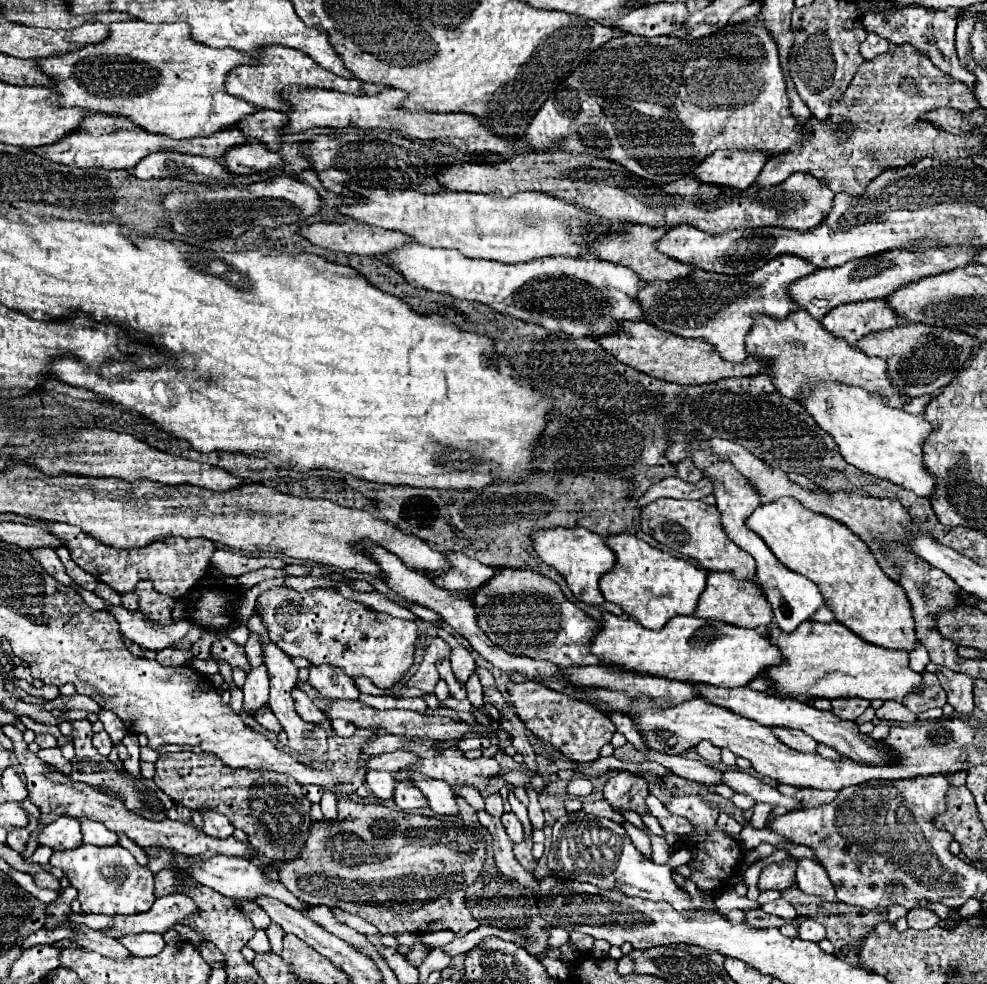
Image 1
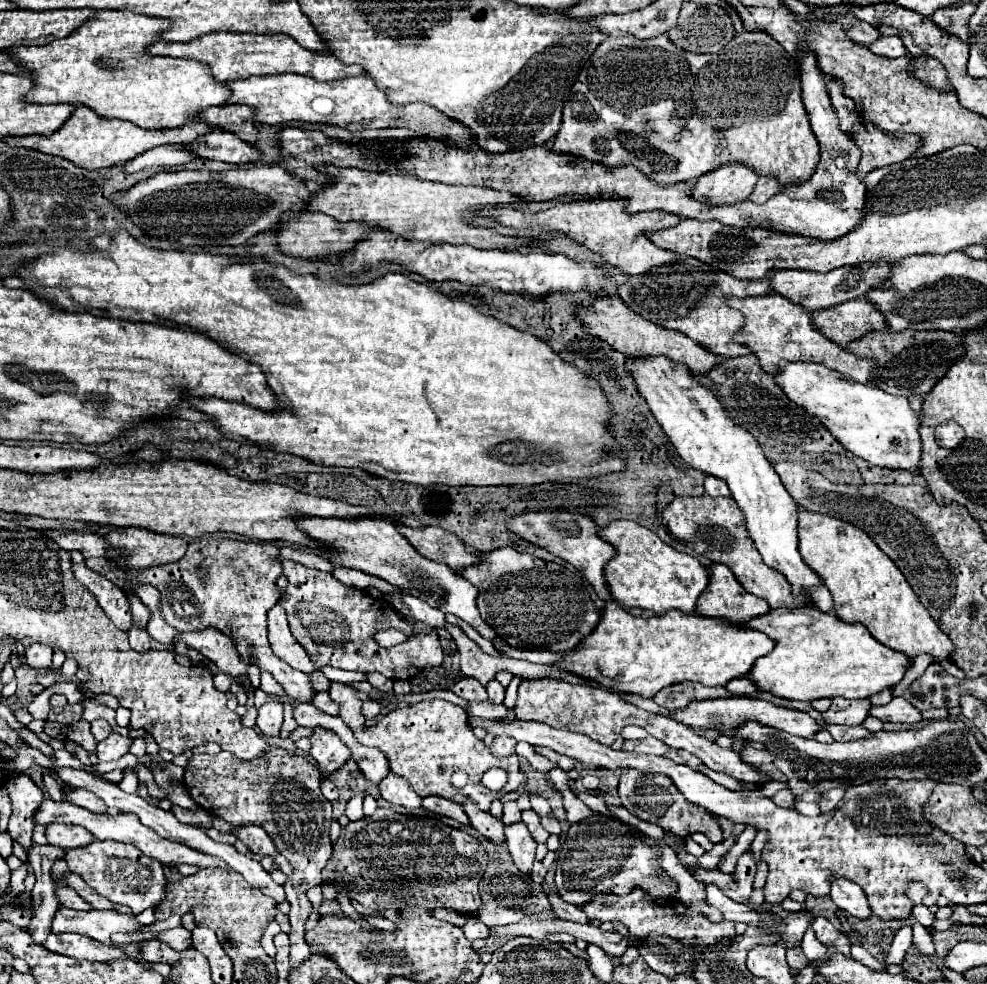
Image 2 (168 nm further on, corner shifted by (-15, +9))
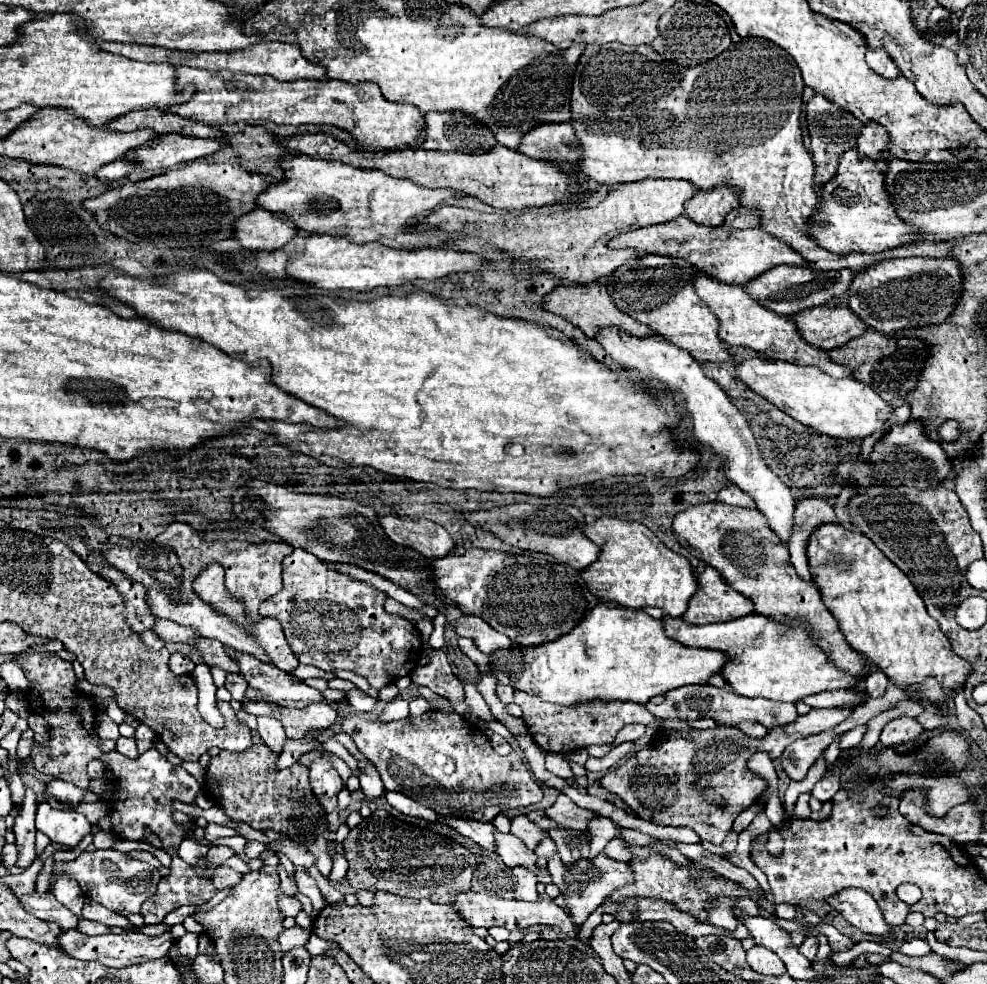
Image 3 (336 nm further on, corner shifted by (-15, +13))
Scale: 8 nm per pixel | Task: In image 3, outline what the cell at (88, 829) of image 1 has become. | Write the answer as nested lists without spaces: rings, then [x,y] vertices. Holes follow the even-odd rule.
[[[53,779],[47,789],[45,789],[45,799],[47,797],[55,797],[59,803],[65,805],[77,805],[83,801],[83,795],[87,791],[79,789],[77,785],[73,785],[71,781],[61,781],[61,779]]]

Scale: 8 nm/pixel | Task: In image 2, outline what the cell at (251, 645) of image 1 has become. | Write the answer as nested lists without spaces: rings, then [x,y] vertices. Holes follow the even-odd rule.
[[[47,531],[47,535],[67,551],[81,551],[85,563],[93,571],[105,575],[109,581],[113,581],[115,585],[119,585],[119,589],[127,593],[135,593],[135,587],[139,583],[157,587],[161,593],[159,611],[163,619],[177,631],[203,631],[203,627],[219,627],[219,631],[223,631],[223,635],[231,635],[233,641],[247,641],[253,647],[251,655],[257,659],[259,669],[271,673],[289,697],[301,699],[303,703],[311,703],[315,693],[309,685],[309,677],[277,659],[267,641],[267,611],[281,597],[281,591],[275,583],[281,575],[277,545],[205,535],[189,541],[189,549],[183,559],[167,565],[139,569],[133,579],[127,579],[127,571],[119,569],[121,553],[111,559],[111,545],[105,543],[101,535],[89,531],[67,535],[61,531]]]

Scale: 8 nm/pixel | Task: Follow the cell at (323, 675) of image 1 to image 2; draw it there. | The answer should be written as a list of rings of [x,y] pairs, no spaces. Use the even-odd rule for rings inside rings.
[[[331,683],[329,697],[339,705],[339,717],[353,731],[355,739],[361,745],[379,749],[389,761],[389,771],[393,775],[405,777],[409,781],[411,789],[419,797],[437,795],[437,797],[451,799],[459,805],[473,801],[479,805],[481,811],[489,811],[489,805],[495,799],[501,799],[505,793],[527,791],[527,777],[519,769],[519,757],[509,755],[509,757],[499,759],[499,757],[491,755],[491,751],[485,747],[485,743],[473,735],[473,729],[467,723],[465,709],[461,709],[453,703],[433,699],[433,701],[421,701],[417,705],[407,707],[407,717],[401,717],[401,721],[391,721],[391,739],[387,739],[387,725],[383,727],[383,725],[367,725],[365,723],[365,717],[361,713],[361,701],[357,699],[355,689],[351,689],[349,685],[343,685],[343,683]],[[491,767],[501,767],[509,775],[505,789],[499,793],[489,791],[481,783],[483,773]],[[459,771],[467,775],[467,783],[463,787],[455,787],[451,783],[451,777]]]

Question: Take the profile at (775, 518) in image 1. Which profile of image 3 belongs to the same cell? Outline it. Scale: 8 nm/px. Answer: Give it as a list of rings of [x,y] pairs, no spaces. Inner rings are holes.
[[[823,523],[809,537],[807,559],[821,599],[835,615],[847,643],[875,663],[887,677],[911,685],[927,675],[935,675],[947,691],[965,683],[971,665],[953,653],[947,635],[929,617],[913,583],[871,539],[845,529],[841,523]]]

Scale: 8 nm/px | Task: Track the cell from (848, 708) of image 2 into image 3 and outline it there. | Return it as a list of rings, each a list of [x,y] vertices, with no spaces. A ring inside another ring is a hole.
[[[851,707],[811,709],[795,723],[789,723],[787,727],[771,729],[765,739],[751,739],[739,729],[719,727],[719,725],[711,731],[699,731],[699,729],[683,731],[683,735],[675,735],[675,739],[665,737],[655,747],[637,751],[623,765],[601,777],[599,783],[609,793],[619,795],[637,817],[653,821],[657,825],[689,827],[703,841],[721,845],[735,817],[741,811],[745,811],[751,803],[755,803],[763,795],[767,785],[761,777],[753,775],[747,769],[745,763],[749,755],[759,749],[769,753],[771,759],[779,759],[781,751],[793,741],[833,729],[839,723],[843,723],[851,713],[853,713]],[[699,787],[715,787],[715,791],[723,795],[723,805],[707,803],[699,795],[697,791]]]

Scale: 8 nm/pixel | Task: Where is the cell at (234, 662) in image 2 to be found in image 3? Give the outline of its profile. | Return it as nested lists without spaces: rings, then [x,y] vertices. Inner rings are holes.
[[[235,653],[233,661],[239,665],[241,675],[249,683],[249,687],[257,689],[259,697],[269,697],[271,703],[279,703],[289,709],[303,709],[309,703],[323,701],[321,693],[305,683],[297,683],[289,677],[289,673],[279,671],[273,665],[259,663],[251,659],[247,653]]]

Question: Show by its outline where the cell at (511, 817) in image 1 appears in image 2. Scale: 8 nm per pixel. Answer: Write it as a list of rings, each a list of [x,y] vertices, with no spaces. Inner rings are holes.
[[[525,823],[507,825],[505,835],[507,835],[507,849],[509,849],[513,863],[525,875],[531,875],[531,867],[535,861],[535,841],[533,841],[531,833],[527,831]]]

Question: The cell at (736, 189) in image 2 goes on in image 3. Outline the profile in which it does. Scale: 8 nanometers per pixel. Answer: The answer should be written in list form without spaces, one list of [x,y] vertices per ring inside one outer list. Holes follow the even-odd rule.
[[[719,185],[711,191],[697,191],[685,203],[685,215],[701,225],[721,225],[725,215],[739,207],[739,191],[731,185]]]

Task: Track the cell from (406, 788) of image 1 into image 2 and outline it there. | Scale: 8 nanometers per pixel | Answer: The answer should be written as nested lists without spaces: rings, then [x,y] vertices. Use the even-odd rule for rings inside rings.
[[[425,797],[423,799],[423,807],[435,815],[447,815],[455,821],[459,821],[463,827],[469,827],[469,819],[463,811],[463,807],[459,807],[455,801],[451,799],[443,799],[443,797]]]

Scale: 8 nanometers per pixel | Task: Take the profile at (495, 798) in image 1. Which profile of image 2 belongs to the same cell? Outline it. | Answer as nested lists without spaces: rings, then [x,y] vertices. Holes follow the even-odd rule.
[[[507,801],[503,805],[503,819],[501,819],[505,825],[511,825],[511,823],[519,823],[521,821],[521,811],[517,807],[515,801]]]

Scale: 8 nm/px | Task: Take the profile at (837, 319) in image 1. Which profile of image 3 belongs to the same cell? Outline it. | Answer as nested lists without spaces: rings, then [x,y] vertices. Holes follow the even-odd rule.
[[[845,303],[835,307],[813,307],[791,317],[807,343],[819,349],[835,349],[863,335],[869,327]]]

